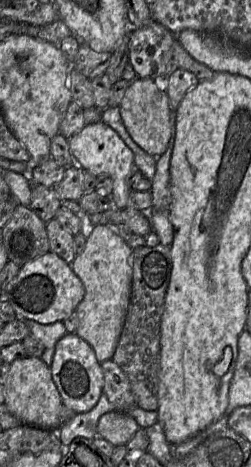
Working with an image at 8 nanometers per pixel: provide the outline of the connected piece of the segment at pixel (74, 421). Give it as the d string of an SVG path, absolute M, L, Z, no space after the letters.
M102 394L93 409L85 413L74 414L57 430L61 443L64 447L69 447L76 438L94 439L99 437L98 421L103 414L111 411L116 411L115 406L106 395Z

